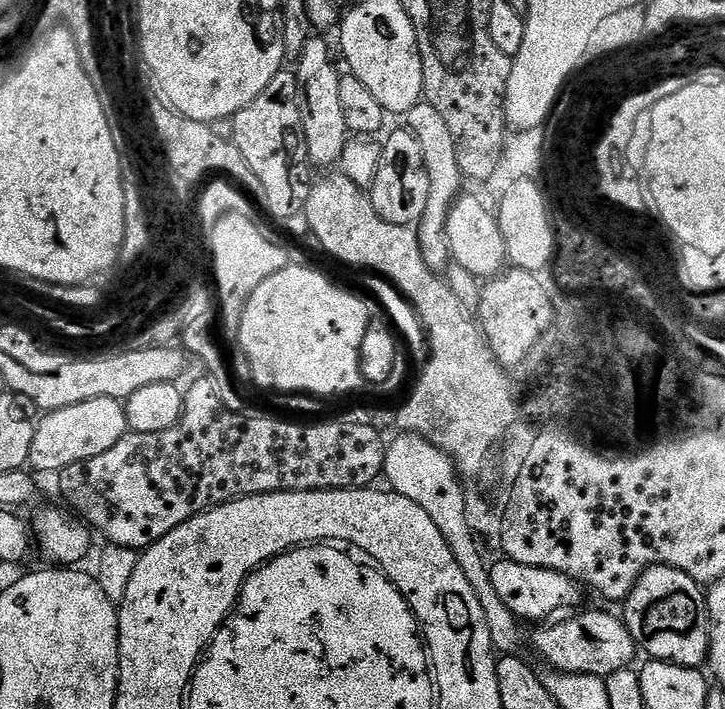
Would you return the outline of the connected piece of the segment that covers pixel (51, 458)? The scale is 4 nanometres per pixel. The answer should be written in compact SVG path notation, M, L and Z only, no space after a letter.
M109 396L90 398L90 402L77 402L74 406L59 408L41 417L36 424L34 442L30 442L28 455L28 464L36 474L59 474L74 462L98 458L98 454L106 454L106 450L110 450L110 446L114 446L114 442L118 442L118 438L130 430L123 403Z

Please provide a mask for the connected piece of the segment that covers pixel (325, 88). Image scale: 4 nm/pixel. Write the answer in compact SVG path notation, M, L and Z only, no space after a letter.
M312 36L305 42L303 52L296 62L296 73L304 91L307 118L304 133L307 136L309 163L317 169L335 167L340 161L350 133L343 117L342 104L339 101L341 75L339 71L336 72L330 58L330 50L322 39Z

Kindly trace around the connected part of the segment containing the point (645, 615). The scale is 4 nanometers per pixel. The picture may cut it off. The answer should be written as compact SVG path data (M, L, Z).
M655 564L638 578L634 590L623 601L622 619L635 638L639 651L652 660L661 660L683 668L705 667L708 659L708 601L705 589L682 570L665 564Z

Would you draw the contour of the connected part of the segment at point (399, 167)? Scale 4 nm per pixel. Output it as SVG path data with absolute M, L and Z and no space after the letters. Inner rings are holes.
M401 126L397 132L389 134L382 140L378 174L374 174L374 182L370 189L370 199L374 210L381 218L391 224L419 225L422 214L426 210L426 202L430 198L430 178L426 170L426 162L422 162L422 146L418 146L418 138L407 127Z

